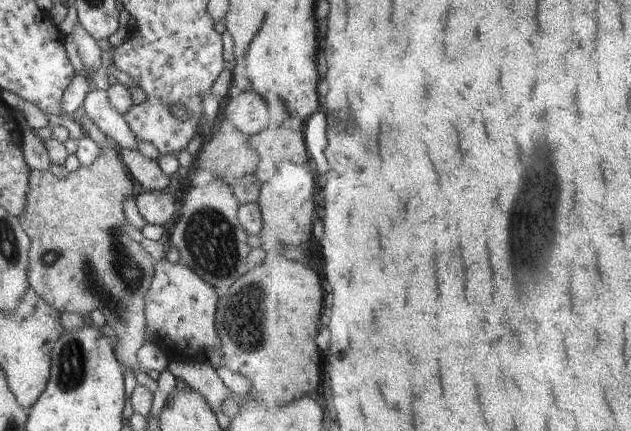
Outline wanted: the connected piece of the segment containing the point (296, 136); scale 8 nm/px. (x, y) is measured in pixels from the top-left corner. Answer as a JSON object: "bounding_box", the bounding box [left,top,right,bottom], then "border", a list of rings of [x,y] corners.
{"bounding_box":[248,116,309,166],"border":[[[293,116],[283,126],[265,128],[248,139],[249,147],[259,155],[281,155],[283,161],[291,159],[302,166],[309,161],[307,144],[306,124]]]}

